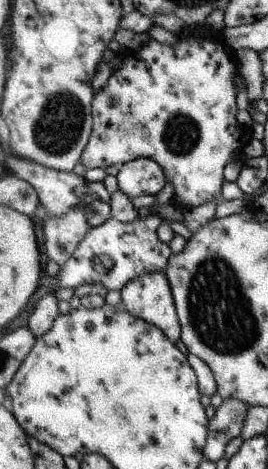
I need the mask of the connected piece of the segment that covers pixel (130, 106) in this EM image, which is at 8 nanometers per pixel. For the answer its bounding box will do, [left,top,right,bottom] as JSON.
[79,25,242,209]

